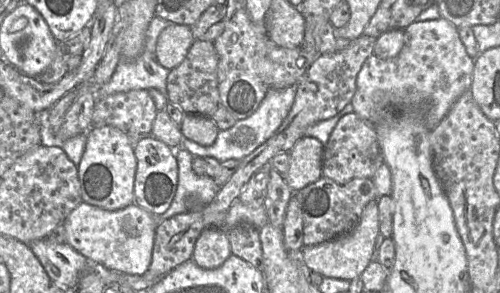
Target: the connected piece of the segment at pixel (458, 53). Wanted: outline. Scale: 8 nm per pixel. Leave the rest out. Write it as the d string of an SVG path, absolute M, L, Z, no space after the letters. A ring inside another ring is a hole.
M444 18L423 22L415 21L406 29L404 29L404 38L405 39L403 48L401 49L400 53L397 56L391 59L383 60L375 55L371 55L364 62L357 76L356 92L351 100L351 105L353 106L354 113L358 115L361 119L363 119L365 122L371 124L372 126L375 126L380 121L384 121L384 119L386 118L388 119L419 118L427 129L433 130L447 115L447 113L449 112L453 104L456 102L456 100L466 91L470 91L475 59L468 55L466 48L460 39L458 28Z

